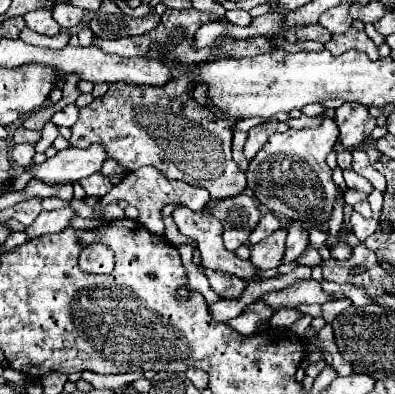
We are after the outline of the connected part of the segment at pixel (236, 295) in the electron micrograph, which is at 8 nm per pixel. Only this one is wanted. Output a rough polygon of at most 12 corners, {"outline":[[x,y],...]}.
{"outline":[[209,270],[211,288],[225,300],[239,300],[245,282]]}

